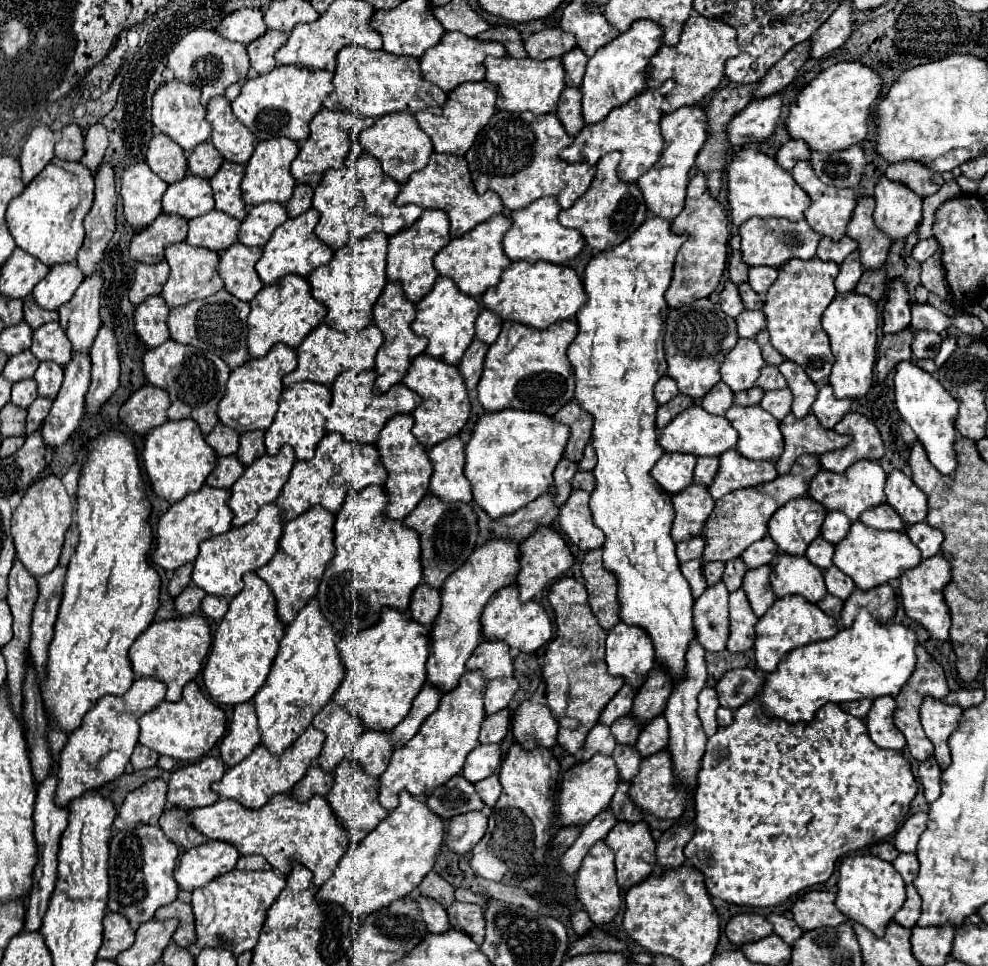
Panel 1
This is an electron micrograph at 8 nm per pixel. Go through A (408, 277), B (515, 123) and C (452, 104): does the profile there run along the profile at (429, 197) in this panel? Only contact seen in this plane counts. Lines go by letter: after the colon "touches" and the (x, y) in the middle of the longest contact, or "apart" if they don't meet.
A: touches (445, 214)
B: touches (486, 190)
C: touches (449, 153)

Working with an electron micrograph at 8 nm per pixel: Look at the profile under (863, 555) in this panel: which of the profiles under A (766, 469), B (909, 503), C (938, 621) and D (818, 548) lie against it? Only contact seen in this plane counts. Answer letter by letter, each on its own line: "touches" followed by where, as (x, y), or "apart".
A: apart
B: touches (896, 512)
C: touches (910, 568)
D: touches (833, 553)

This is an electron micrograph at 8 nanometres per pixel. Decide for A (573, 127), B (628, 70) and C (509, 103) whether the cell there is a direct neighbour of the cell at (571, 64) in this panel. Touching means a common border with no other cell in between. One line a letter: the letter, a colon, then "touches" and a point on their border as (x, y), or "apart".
A: touches (572, 86)
B: touches (584, 72)
C: touches (564, 71)

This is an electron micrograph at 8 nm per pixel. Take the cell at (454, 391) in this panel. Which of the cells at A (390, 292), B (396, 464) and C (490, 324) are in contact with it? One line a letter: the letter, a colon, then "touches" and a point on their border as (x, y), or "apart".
A: touches (411, 364)
B: touches (415, 436)
C: apart

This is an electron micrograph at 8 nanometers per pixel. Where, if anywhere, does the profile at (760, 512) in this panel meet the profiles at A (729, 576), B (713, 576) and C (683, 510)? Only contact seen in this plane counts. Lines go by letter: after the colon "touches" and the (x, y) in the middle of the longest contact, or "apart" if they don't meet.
A: touches (732, 559)
B: touches (714, 560)
C: touches (707, 519)

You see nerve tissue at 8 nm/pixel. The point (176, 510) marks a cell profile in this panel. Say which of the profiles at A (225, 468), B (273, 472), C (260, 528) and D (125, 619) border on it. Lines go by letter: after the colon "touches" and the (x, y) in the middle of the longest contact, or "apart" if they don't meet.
A: touches (216, 487)
B: touches (230, 508)
C: touches (210, 538)
D: touches (150, 553)

